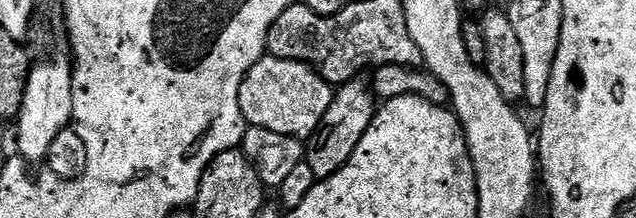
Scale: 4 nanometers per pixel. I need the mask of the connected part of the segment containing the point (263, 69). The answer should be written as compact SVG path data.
M264 56L244 76L238 99L243 119L250 126L306 140L324 120L324 112L328 112L335 93L335 87L325 82L321 73L305 62Z

